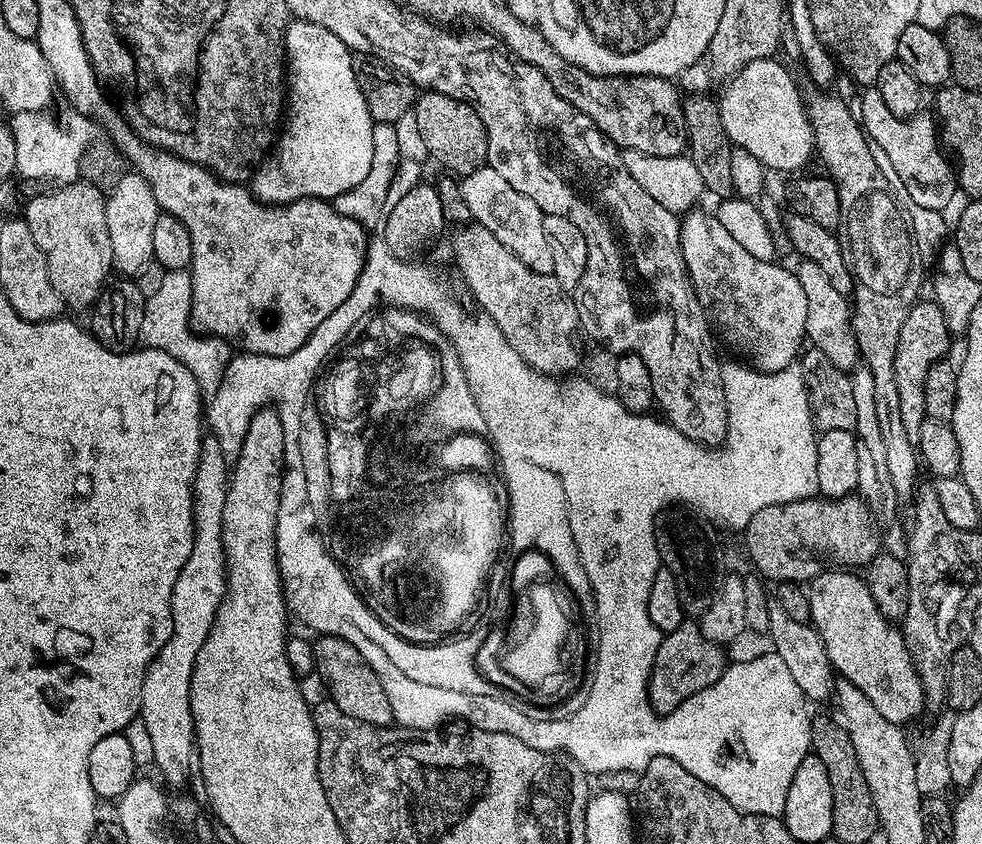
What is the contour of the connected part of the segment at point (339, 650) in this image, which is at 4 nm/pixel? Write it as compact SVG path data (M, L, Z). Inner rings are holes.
M320 636L312 649L316 659L316 676L328 691L325 692L327 699L332 700L342 714L350 714L350 718L358 718L358 722L379 728L389 727L393 723L390 698L386 698L386 690L382 690L378 674L374 674L366 658L358 654L350 642L337 636Z

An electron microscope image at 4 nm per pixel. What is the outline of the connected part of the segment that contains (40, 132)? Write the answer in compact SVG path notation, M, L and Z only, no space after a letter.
M47 111L11 113L10 127L16 151L16 172L28 180L60 180L56 182L67 186L81 179L80 159L88 145L93 143L93 121L76 118L80 120L70 121L67 128L48 115Z

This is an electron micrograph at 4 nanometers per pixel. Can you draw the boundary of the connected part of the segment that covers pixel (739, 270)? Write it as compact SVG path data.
M700 211L683 213L680 249L698 302L708 313L715 335L719 339L721 336L734 351L749 356L751 367L761 374L797 363L806 344L808 303L795 271L746 254L716 215Z

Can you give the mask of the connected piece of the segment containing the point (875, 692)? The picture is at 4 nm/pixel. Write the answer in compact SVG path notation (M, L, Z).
M829 569L813 577L808 586L808 601L811 606L811 623L815 633L823 642L827 658L833 669L853 686L862 690L874 704L874 708L887 721L898 725L914 719L925 709L924 691L916 668L905 648L903 631L888 621L870 596L869 588L863 579L854 572L843 569Z

